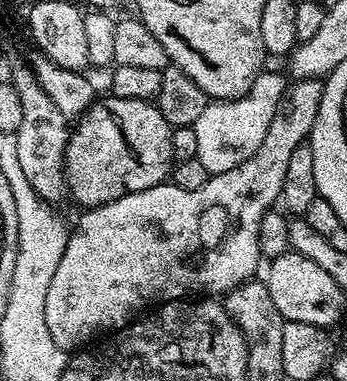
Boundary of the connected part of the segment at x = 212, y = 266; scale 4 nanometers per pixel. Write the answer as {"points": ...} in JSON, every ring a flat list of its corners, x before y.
{"points":[[299,80,293,85,276,107,262,146,234,170,209,175,198,190,182,190,174,183,165,182,150,190,128,192,114,202,85,211,76,228,74,224,71,229,62,262,58,262,50,290,46,290,46,326,50,326,50,338,54,338,65,354,83,349,103,332,115,333,127,328,133,318,161,302,180,302,193,294,216,298,257,275,256,267,262,264,258,246,260,223,275,205,272,203,280,200,290,154,311,137,320,103,326,95,320,80]]}

